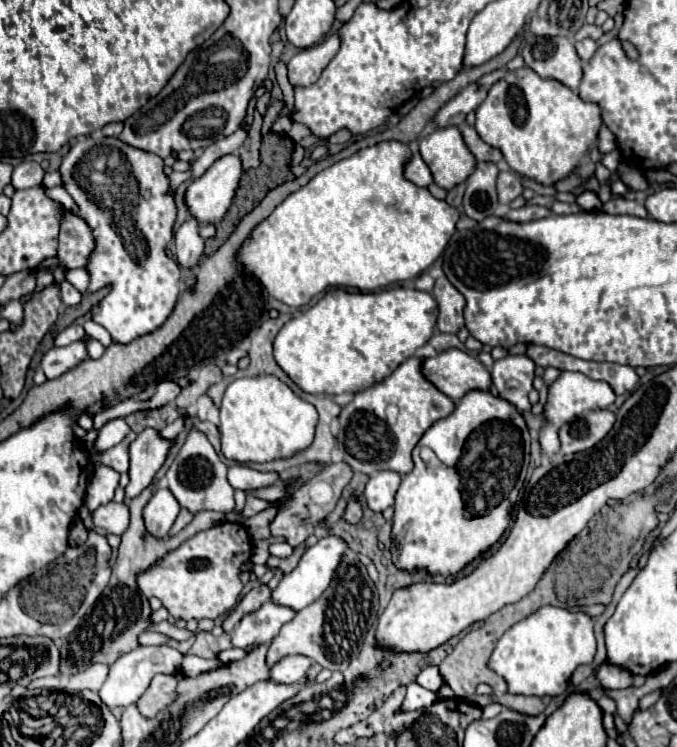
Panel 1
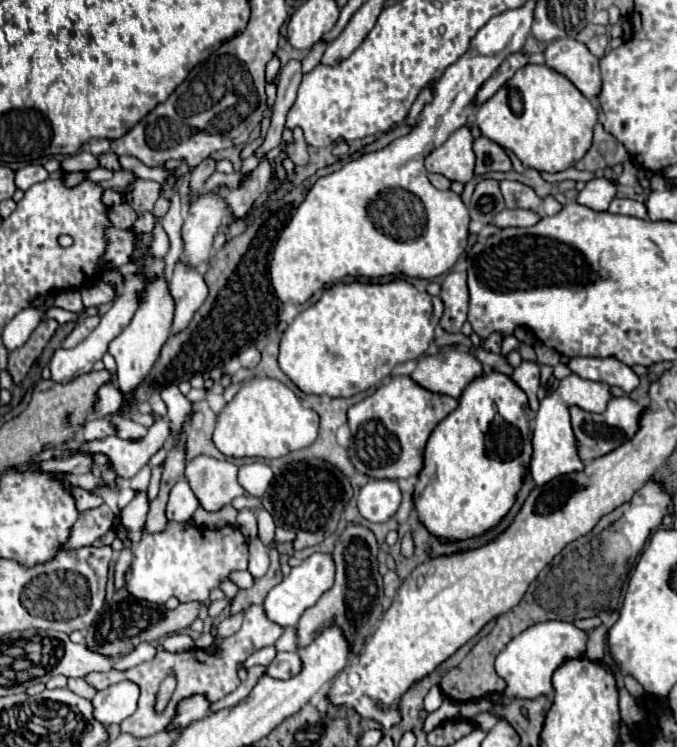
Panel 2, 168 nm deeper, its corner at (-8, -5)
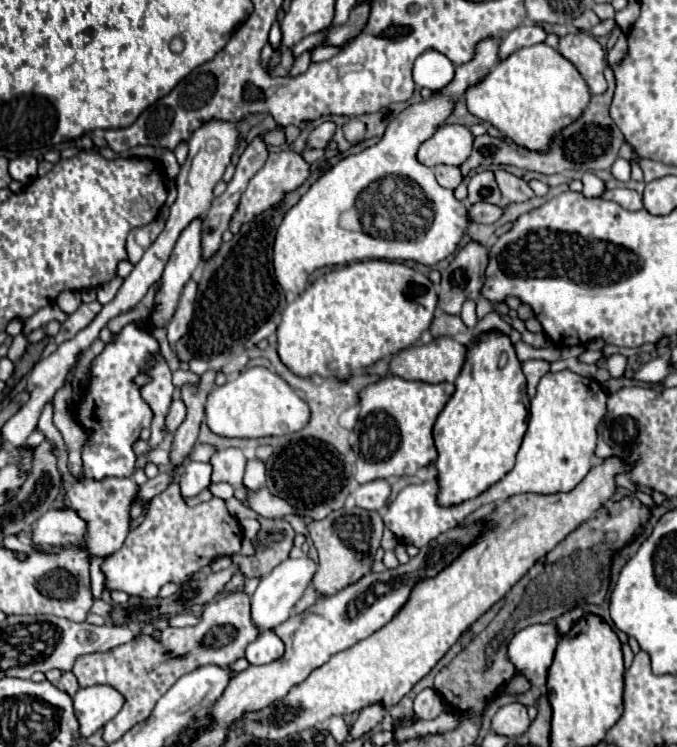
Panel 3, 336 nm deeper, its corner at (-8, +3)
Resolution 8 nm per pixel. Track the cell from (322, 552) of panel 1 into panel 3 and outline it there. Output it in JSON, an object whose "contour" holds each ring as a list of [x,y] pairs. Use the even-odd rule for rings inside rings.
{"contour":[[[288,558],[280,566],[276,566],[268,576],[264,576],[256,592],[250,596],[252,622],[256,624],[256,628],[270,630],[270,628],[276,628],[276,624],[282,624],[284,620],[288,620],[294,604],[302,598],[314,572],[316,572],[316,564],[310,558]]]}

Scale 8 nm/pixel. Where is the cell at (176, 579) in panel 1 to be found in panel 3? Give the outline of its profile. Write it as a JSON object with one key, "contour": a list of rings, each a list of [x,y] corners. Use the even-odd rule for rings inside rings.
{"contour":[[[170,484],[160,496],[152,498],[142,524],[128,532],[122,548],[102,562],[106,590],[122,590],[138,598],[156,598],[166,582],[182,584],[190,574],[208,566],[218,556],[240,552],[242,530],[228,514],[224,500],[212,498],[194,508],[186,506],[180,486]]]}

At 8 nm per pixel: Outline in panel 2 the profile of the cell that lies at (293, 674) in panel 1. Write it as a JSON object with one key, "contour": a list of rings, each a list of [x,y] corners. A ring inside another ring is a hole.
{"contour":[[[278,652],[272,664],[268,666],[268,676],[278,680],[288,680],[300,672],[300,656],[298,652]]]}

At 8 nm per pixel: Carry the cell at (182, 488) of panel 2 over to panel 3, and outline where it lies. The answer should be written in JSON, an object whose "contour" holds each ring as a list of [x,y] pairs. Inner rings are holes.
{"contour":[[[190,462],[180,474],[180,488],[182,496],[196,496],[210,484],[212,466],[208,462]]]}

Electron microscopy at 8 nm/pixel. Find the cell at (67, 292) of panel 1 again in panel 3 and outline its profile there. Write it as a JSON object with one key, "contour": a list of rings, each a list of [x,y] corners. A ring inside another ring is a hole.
{"contour":[[[66,290],[66,292],[62,292],[62,294],[56,298],[56,304],[58,304],[58,308],[60,308],[64,314],[72,314],[72,312],[82,304],[80,292]]]}

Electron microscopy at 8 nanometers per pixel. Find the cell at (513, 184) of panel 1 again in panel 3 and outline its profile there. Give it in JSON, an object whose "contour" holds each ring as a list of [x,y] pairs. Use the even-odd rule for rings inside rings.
{"contour":[[[496,170],[494,176],[496,176],[496,182],[498,182],[498,188],[502,192],[504,202],[526,202],[534,196],[532,188],[522,178],[508,174],[504,170]]]}

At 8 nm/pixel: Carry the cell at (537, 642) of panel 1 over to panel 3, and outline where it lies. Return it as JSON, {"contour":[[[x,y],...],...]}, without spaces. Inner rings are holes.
{"contour":[[[534,624],[520,630],[512,638],[508,646],[508,658],[518,672],[528,676],[528,680],[534,686],[544,686],[556,644],[558,644],[556,626]]]}

